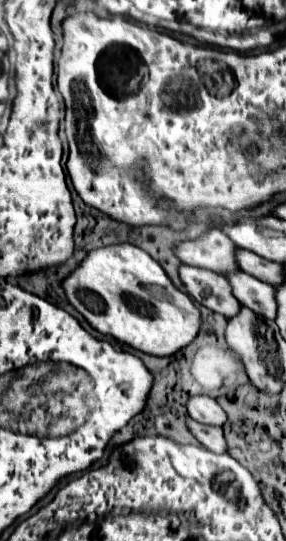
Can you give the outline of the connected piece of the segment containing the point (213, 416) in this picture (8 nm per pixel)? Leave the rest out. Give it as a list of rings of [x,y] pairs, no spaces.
[[[204,394],[190,396],[190,400],[186,402],[186,408],[188,408],[188,414],[202,424],[222,426],[226,422],[224,410],[212,396],[204,396]]]

